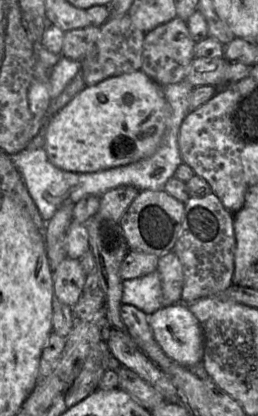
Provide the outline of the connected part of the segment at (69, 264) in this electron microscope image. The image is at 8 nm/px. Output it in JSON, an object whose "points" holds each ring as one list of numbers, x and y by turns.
{"points":[[66,257,53,272,55,297,73,307,80,299,86,275,79,259]]}

